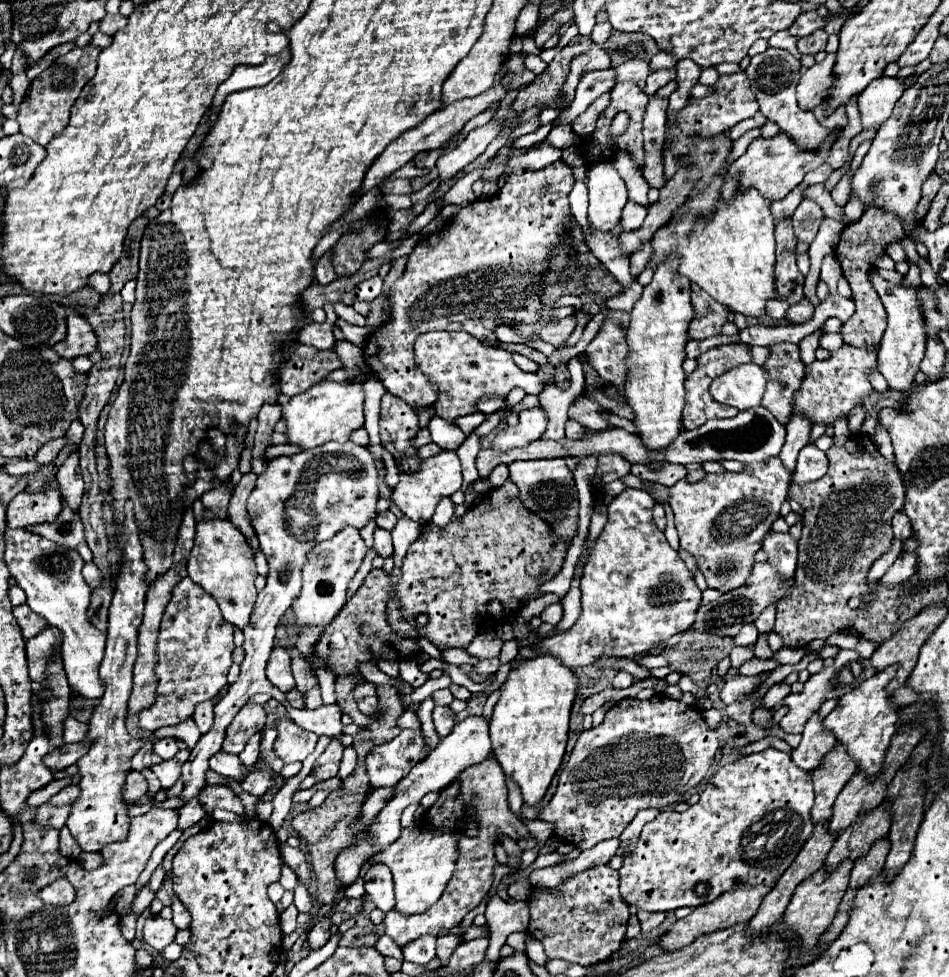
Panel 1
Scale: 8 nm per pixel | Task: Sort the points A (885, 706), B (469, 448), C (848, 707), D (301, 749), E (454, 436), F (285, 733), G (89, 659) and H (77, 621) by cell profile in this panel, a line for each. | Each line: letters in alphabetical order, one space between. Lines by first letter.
A C
B
D F
E
G H

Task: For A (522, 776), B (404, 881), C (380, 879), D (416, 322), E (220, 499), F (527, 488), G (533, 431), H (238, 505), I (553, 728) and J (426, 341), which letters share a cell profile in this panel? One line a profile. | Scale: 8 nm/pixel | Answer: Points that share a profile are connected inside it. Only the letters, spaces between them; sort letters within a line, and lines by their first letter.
A I
B
C
D
E
F
G
H
J

